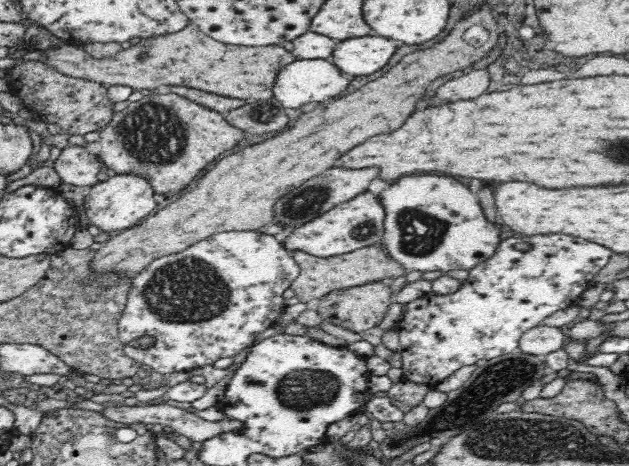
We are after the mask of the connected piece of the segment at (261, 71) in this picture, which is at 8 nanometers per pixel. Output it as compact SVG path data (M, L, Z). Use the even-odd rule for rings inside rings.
M192 23L177 33L140 40L138 44L128 49L122 49L114 56L106 59L91 56L83 47L73 44L61 47L61 49L43 50L41 57L43 57L41 63L63 75L94 81L107 86L127 85L133 90L143 89L148 92L148 90L155 90L153 87L157 87L159 83L183 85L183 81L185 81L185 85L189 85L189 87L197 87L197 89L203 89L207 93L215 93L215 95L223 95L223 97L231 97L231 99L269 99L269 97L273 97L273 85L275 85L277 75L286 65L296 60L296 56L285 50L283 45L267 45L265 47L227 45L205 35L200 28Z

